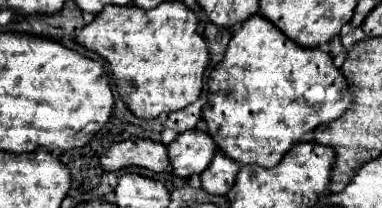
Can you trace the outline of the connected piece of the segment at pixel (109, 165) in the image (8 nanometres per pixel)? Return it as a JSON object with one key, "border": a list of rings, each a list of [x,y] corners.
{"border":[[[134,139],[110,145],[100,155],[100,165],[104,171],[120,171],[126,167],[144,167],[148,171],[160,173],[168,163],[168,151],[162,143],[150,139]]]}

